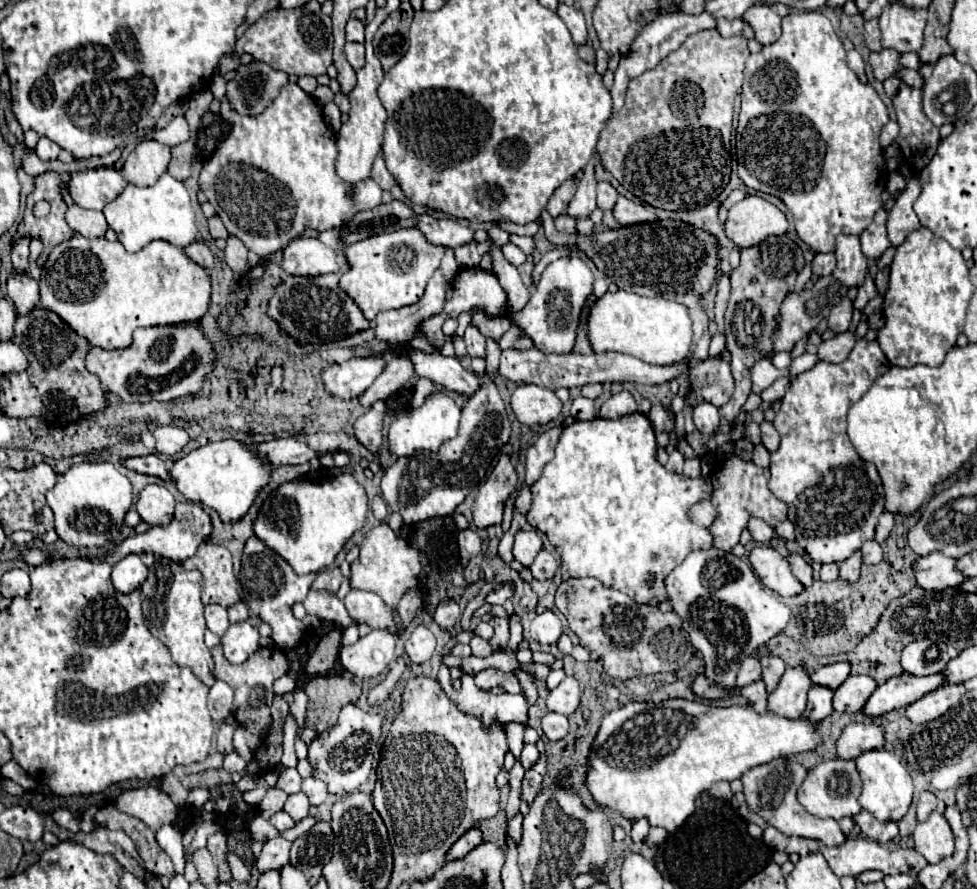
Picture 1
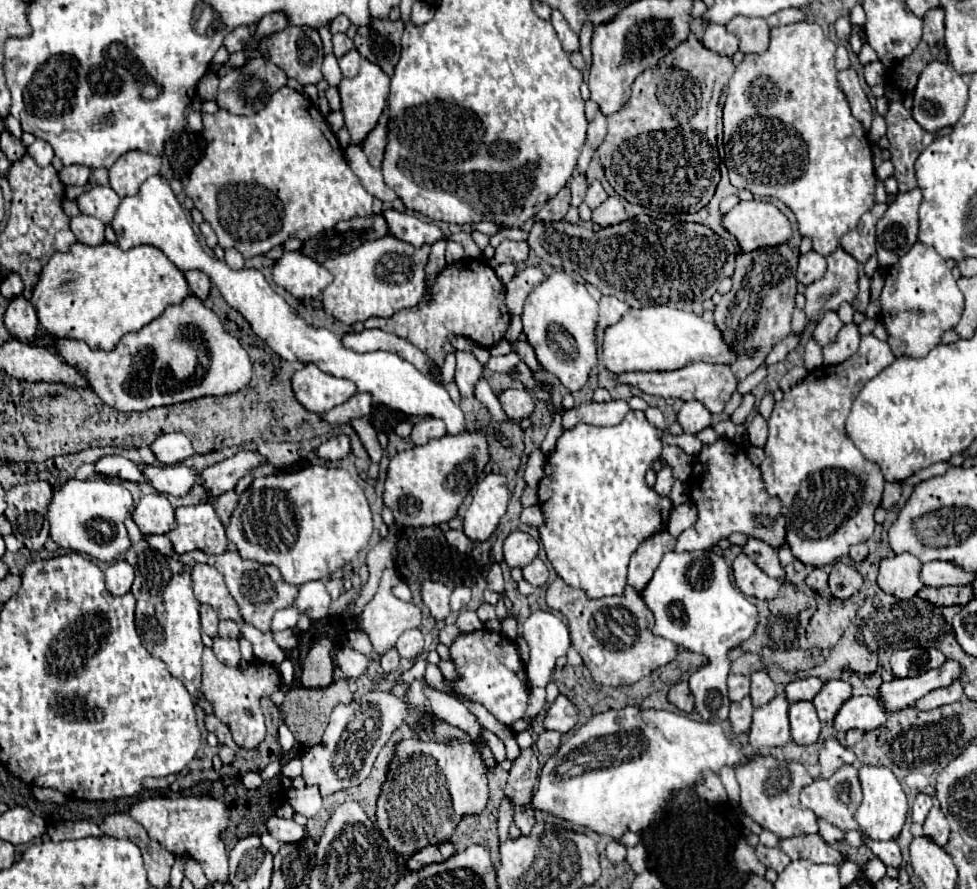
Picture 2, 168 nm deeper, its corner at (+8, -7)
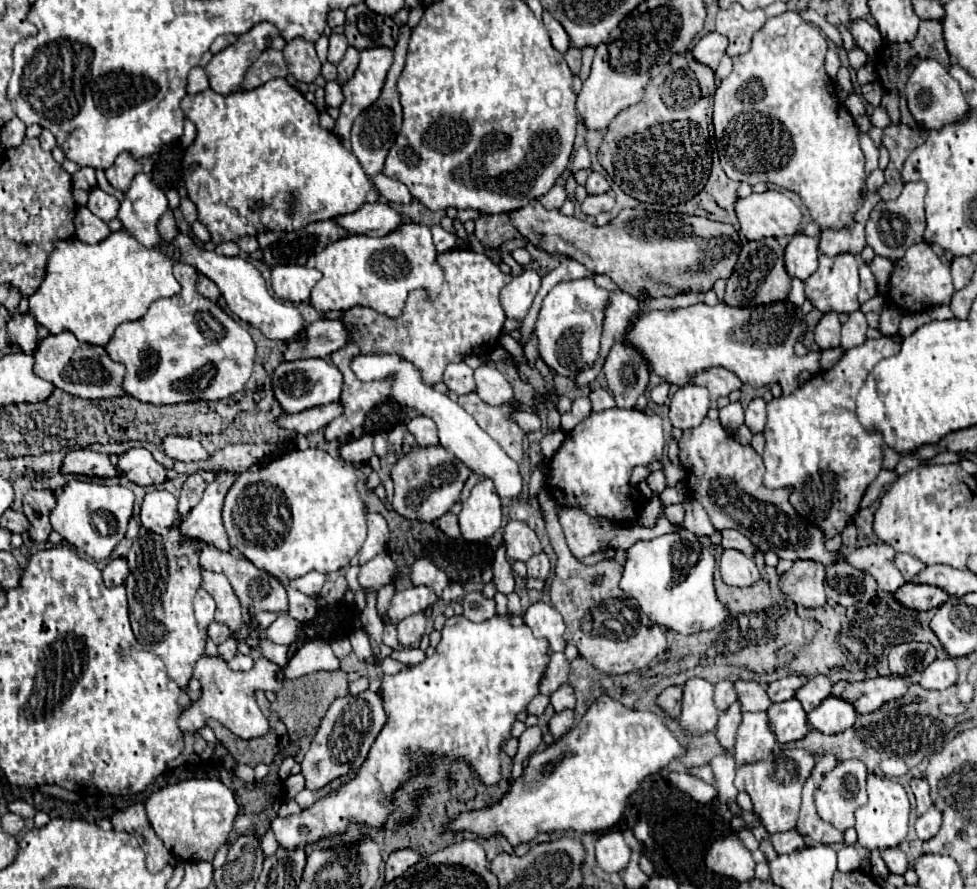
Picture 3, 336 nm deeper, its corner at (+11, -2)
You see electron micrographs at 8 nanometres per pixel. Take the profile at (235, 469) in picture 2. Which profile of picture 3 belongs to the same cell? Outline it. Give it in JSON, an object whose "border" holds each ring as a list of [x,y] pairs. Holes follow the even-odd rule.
{"border":[[[204,470],[188,476],[188,480],[182,486],[182,494],[180,494],[180,504],[178,504],[180,516],[188,514],[200,502],[204,488],[214,480],[214,476],[216,476],[214,472],[204,472]]]}

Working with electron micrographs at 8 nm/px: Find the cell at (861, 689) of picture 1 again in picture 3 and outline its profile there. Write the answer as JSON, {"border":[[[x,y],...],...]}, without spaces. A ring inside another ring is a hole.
{"border":[[[814,676],[806,680],[806,684],[798,690],[798,694],[794,694],[794,698],[802,702],[802,708],[806,712],[812,712],[824,698],[830,696],[830,690],[832,682],[826,676]]]}

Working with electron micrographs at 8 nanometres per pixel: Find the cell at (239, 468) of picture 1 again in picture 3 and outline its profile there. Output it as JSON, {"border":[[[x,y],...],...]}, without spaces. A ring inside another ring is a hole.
{"border":[[[130,448],[118,456],[118,470],[138,486],[158,486],[166,482],[166,468],[158,464],[146,448]]]}

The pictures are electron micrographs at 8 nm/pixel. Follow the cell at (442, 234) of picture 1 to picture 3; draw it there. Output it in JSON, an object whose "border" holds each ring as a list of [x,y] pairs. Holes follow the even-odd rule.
{"border":[[[380,202],[362,204],[356,212],[342,214],[334,220],[342,222],[342,226],[350,230],[350,234],[364,234],[364,236],[386,236],[400,224],[410,222],[410,218],[398,214],[394,208]]]}

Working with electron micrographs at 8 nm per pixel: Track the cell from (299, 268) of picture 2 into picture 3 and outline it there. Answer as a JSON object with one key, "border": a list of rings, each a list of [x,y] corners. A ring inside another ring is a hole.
{"border":[[[276,266],[272,270],[272,290],[278,298],[288,300],[292,304],[310,302],[310,292],[314,284],[322,278],[322,274],[314,268],[306,266]]]}

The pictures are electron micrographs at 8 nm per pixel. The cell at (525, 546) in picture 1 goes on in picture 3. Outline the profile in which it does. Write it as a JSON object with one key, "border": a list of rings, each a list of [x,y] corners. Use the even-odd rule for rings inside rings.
{"border":[[[510,520],[504,528],[504,544],[506,544],[506,550],[508,550],[508,556],[512,560],[522,560],[526,562],[528,558],[532,558],[534,554],[542,552],[542,546],[540,546],[540,540],[538,536],[534,534],[534,530],[524,524],[524,522],[516,522],[516,520]]]}

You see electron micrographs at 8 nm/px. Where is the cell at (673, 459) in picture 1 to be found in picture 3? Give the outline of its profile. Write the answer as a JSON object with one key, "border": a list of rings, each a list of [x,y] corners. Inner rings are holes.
{"border":[[[654,470],[654,472],[650,472],[648,478],[646,478],[646,482],[648,482],[650,490],[654,490],[654,492],[662,492],[662,490],[666,488],[666,478],[664,478],[662,470]]]}

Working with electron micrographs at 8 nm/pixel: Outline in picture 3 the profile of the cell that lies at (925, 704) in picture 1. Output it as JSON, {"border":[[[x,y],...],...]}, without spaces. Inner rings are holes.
{"border":[[[936,658],[920,676],[920,686],[928,690],[946,690],[958,678],[954,658]]]}

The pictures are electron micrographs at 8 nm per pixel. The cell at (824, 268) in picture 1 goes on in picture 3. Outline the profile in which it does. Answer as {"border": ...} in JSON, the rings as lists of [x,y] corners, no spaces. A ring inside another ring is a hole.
{"border":[[[796,234],[784,248],[784,266],[792,278],[806,280],[818,268],[818,240]]]}

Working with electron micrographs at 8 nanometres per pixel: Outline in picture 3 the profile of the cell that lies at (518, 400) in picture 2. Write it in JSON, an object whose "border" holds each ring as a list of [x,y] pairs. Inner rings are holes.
{"border":[[[482,364],[474,370],[476,380],[476,394],[488,404],[488,406],[500,406],[514,398],[510,382],[498,372],[496,368],[490,368],[488,364]]]}

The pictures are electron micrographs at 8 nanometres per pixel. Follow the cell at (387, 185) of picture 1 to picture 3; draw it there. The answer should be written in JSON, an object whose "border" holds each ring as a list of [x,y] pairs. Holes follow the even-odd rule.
{"border":[[[378,174],[378,176],[374,178],[374,184],[376,184],[378,192],[380,192],[386,200],[390,200],[390,202],[396,202],[396,204],[410,204],[410,202],[414,200],[412,194],[408,192],[408,188],[406,188],[402,182],[392,180],[392,178],[384,176],[384,174]]]}

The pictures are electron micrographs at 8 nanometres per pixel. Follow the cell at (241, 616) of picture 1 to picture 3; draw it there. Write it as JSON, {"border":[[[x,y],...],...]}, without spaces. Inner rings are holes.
{"border":[[[212,622],[212,624],[208,626],[208,638],[210,638],[214,644],[222,644],[230,634],[232,634],[232,632],[230,632],[228,626],[224,626],[224,624]]]}

